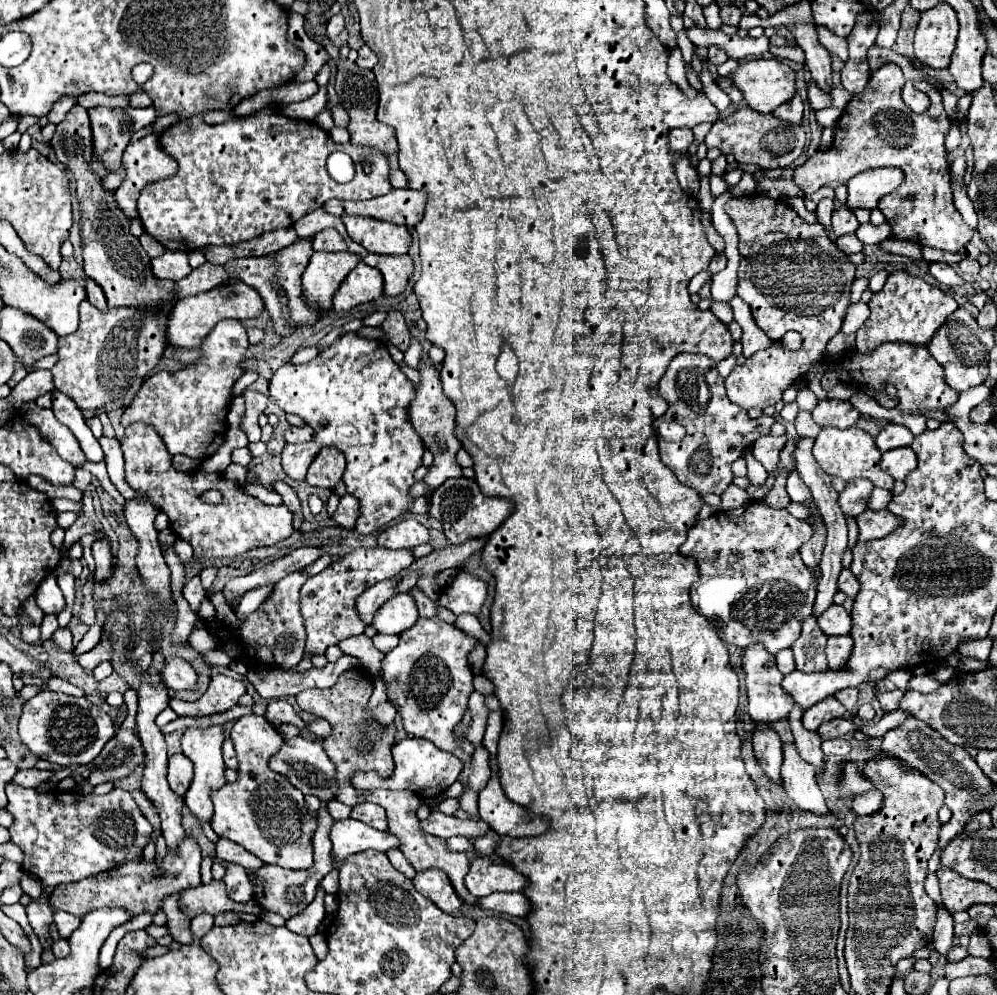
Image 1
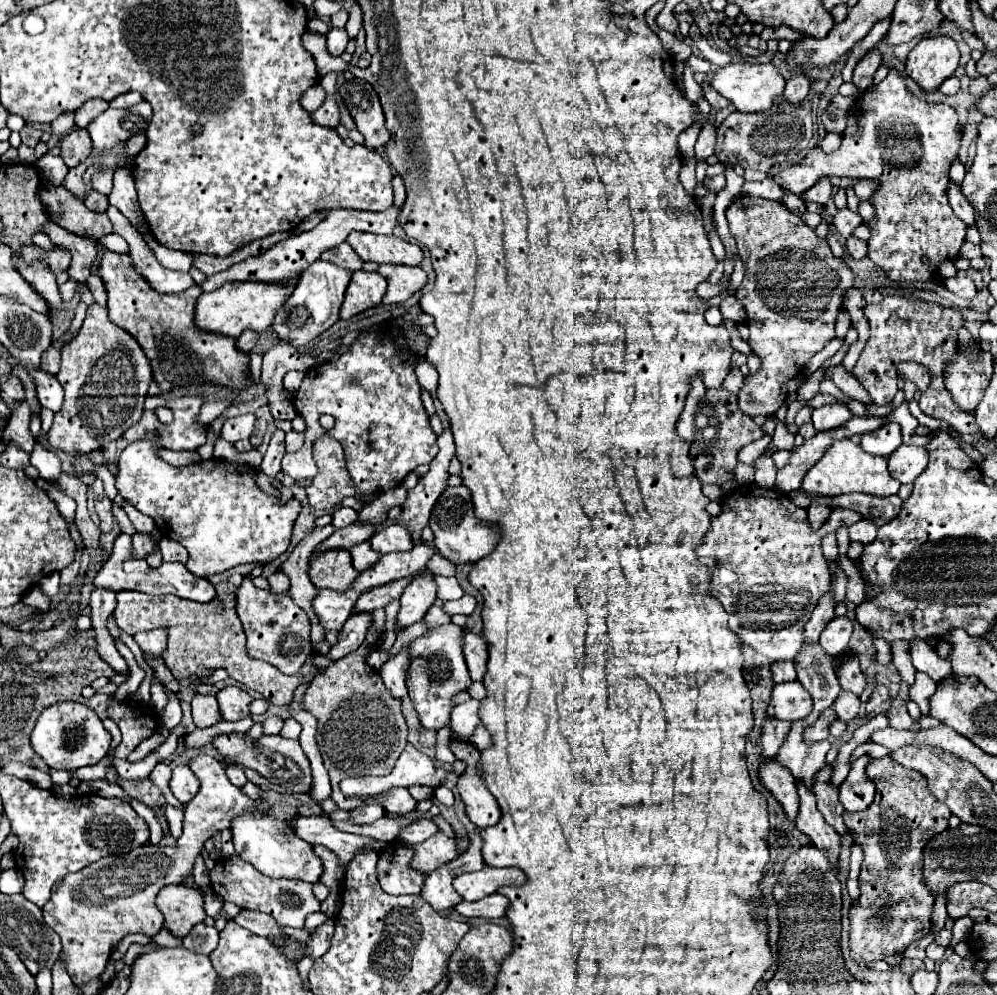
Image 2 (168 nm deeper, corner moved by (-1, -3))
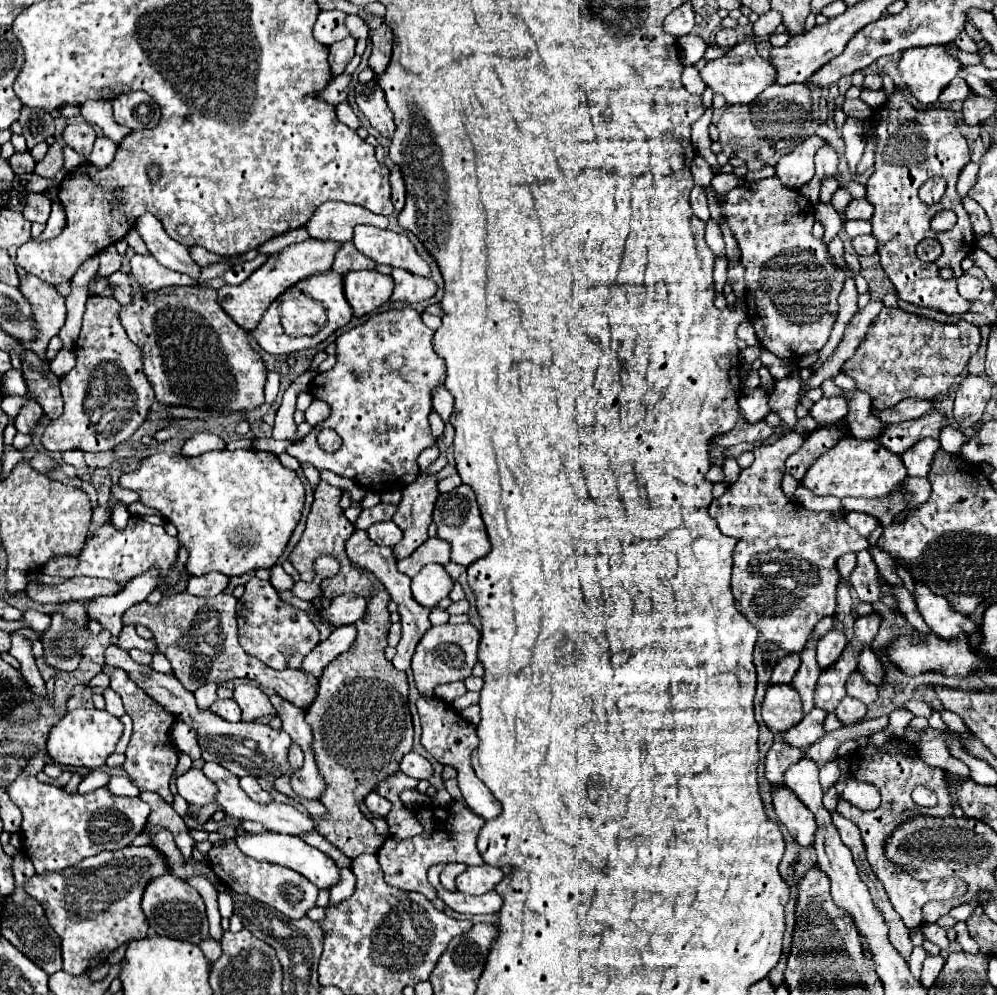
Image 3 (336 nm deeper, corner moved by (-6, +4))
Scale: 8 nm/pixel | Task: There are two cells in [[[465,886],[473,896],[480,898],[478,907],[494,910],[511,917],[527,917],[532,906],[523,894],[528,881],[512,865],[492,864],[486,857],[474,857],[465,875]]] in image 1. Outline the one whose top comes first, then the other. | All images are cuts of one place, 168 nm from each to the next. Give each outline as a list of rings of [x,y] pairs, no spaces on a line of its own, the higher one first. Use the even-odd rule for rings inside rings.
[[[474,857],[465,875],[465,886],[473,896],[483,898],[493,893],[523,891],[528,883],[525,875],[512,865],[492,864],[486,857]]]
[[[522,891],[489,894],[480,898],[478,907],[511,917],[527,917],[532,910],[529,899],[526,899]]]

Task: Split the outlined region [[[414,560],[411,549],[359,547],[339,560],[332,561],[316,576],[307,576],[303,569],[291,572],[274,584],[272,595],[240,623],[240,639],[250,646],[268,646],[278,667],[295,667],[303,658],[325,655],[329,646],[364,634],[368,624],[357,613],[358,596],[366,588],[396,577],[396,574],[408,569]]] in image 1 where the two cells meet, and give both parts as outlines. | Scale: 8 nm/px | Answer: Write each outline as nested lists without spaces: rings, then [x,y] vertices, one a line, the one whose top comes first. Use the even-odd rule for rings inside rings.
[[[359,547],[346,556],[332,561],[323,572],[311,576],[300,588],[300,614],[304,621],[306,644],[303,658],[323,654],[329,646],[338,645],[342,640],[364,634],[367,625],[357,613],[358,596],[366,588],[396,577],[402,570],[408,569],[416,560],[411,549],[394,550],[389,548]]]
[[[305,570],[291,572],[274,584],[272,595],[263,601],[260,608],[240,623],[240,639],[250,646],[264,645],[273,652],[274,663],[278,667],[295,667],[304,655],[306,633],[300,614],[300,588],[309,576]]]

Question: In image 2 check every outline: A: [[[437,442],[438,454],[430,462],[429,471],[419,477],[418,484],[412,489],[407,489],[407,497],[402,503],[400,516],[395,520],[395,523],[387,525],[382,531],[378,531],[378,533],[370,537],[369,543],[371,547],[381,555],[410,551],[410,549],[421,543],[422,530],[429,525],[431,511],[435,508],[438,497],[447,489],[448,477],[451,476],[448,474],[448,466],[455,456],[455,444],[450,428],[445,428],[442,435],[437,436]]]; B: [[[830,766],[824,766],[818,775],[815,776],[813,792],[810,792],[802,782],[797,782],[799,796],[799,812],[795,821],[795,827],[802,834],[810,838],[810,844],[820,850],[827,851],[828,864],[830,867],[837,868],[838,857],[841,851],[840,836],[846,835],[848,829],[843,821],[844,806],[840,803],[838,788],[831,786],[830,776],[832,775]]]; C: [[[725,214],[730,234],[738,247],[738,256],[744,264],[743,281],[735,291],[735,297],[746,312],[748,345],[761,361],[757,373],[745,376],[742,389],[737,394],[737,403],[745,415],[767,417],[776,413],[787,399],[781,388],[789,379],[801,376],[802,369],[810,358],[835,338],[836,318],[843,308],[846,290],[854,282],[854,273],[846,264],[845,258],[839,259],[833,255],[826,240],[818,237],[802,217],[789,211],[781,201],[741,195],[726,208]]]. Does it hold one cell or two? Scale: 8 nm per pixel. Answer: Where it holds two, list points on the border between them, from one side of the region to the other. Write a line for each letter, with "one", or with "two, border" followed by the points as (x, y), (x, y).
A: two, border (395, 522), (407, 530), (415, 545)
B: two, border (813, 792), (816, 808), (822, 818), (841, 835)
C: one

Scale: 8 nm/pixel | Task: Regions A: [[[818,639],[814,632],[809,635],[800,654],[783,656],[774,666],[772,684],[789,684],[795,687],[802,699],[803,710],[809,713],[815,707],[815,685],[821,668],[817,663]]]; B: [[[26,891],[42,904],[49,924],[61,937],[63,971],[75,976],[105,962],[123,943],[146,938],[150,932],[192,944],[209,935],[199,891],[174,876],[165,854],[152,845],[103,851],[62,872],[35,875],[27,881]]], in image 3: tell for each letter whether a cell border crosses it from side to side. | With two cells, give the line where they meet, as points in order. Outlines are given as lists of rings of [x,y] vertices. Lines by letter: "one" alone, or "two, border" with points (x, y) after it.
A: two, border (800, 654), (800, 663), (790, 682)
B: two, border (171, 874), (154, 878), (141, 896), (140, 905), (148, 920), (150, 931)

